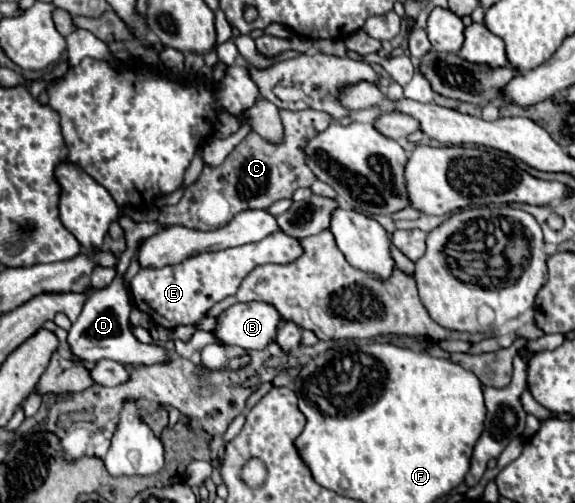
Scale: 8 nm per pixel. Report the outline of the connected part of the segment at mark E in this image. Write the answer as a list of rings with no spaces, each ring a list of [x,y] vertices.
[[[284,232],[270,234],[260,242],[226,248],[220,252],[204,252],[192,256],[180,264],[162,266],[162,268],[142,268],[130,280],[130,294],[134,306],[148,314],[154,324],[174,330],[176,326],[194,326],[198,324],[208,310],[224,300],[226,296],[236,294],[240,282],[260,264],[288,264],[300,256],[300,244],[286,236]]]

